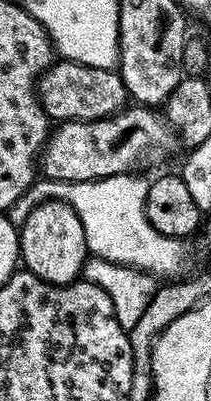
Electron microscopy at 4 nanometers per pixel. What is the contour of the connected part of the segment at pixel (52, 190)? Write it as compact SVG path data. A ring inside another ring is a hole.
M136 174L112 175L106 179L92 179L82 183L65 183L61 179L38 178L25 190L24 210L26 212L35 209L40 203L46 203L48 199L60 199L62 203L69 203L71 209L83 221L83 233L85 234L85 246L90 256L106 259L107 262L119 263L127 267L136 267L140 271L149 272L154 277L161 275L177 275L189 263L189 251L186 240L172 239L159 229L151 225L145 212L145 198L149 192L149 183L146 180L136 179Z

